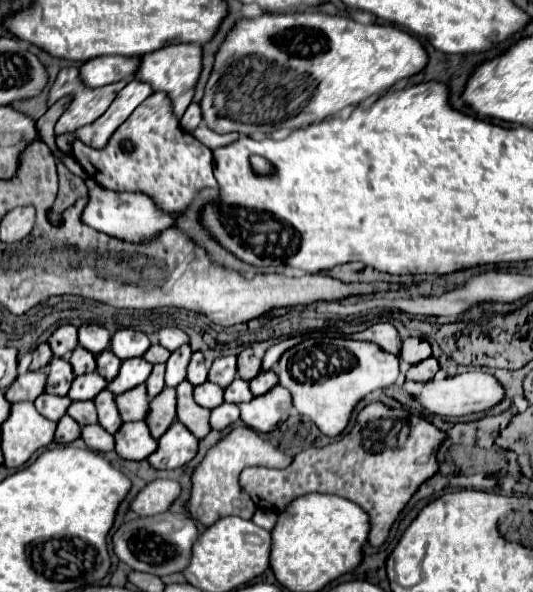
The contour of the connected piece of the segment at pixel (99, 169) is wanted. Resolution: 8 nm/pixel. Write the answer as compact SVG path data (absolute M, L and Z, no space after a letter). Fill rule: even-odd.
M155 92L153 96L149 96L111 136L109 144L103 150L83 150L83 144L75 142L73 156L85 168L87 176L95 178L101 186L115 192L145 192L153 196L155 204L165 210L185 210L193 204L193 200L203 188L217 188L217 180L213 176L211 150L187 130L181 130L179 118L173 116L173 104L169 104L169 96L165 96L165 92Z

